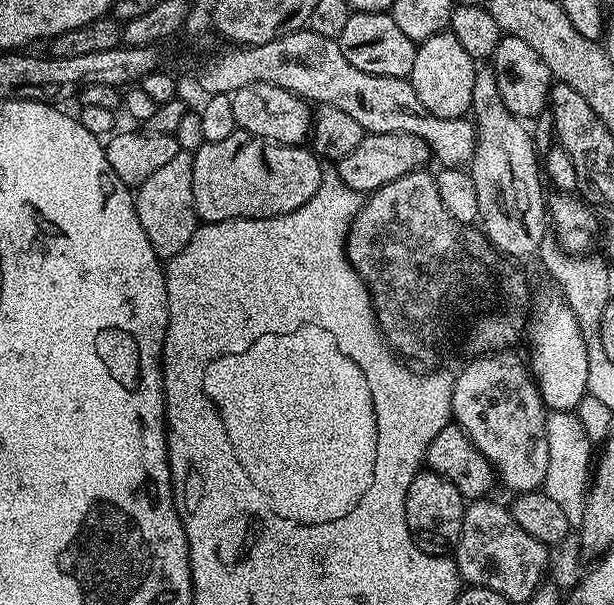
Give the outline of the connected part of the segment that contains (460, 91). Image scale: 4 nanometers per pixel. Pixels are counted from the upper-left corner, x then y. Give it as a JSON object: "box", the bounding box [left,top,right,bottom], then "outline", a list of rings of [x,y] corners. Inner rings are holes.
{"box":[407,30,476,120],"outline":[[[446,30],[417,45],[415,66],[411,66],[407,79],[419,102],[428,112],[435,114],[435,118],[460,120],[473,107],[476,73],[473,56],[459,46],[459,38]]]}

